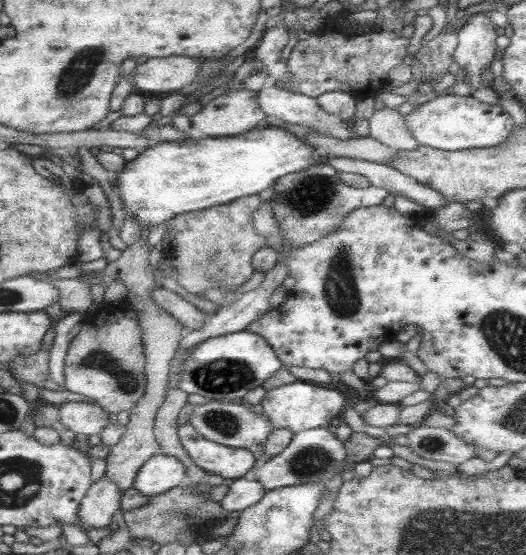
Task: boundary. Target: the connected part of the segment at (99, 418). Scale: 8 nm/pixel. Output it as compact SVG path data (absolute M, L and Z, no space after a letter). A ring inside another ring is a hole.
M68 401L58 407L58 421L75 434L98 435L110 423L108 413L99 405Z

